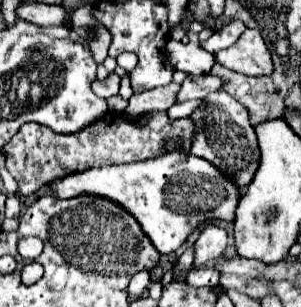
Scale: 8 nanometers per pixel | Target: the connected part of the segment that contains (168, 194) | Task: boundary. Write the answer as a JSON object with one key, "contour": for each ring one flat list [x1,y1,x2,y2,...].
{"contour":[[167,153,139,163,87,169,55,181,51,189,61,199,89,193,121,203,121,207,129,209,133,217,137,217,141,229,163,255,175,253,187,237,207,221,233,223,235,209,243,195,243,187,239,187,231,177,191,153]]}

